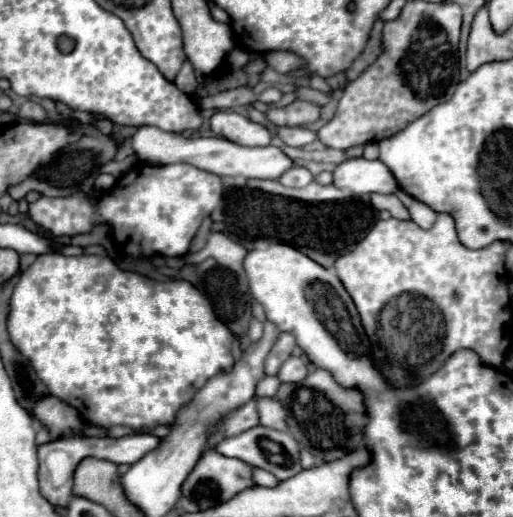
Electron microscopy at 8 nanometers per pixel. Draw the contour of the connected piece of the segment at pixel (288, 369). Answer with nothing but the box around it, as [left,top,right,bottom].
[279,357,309,383]

